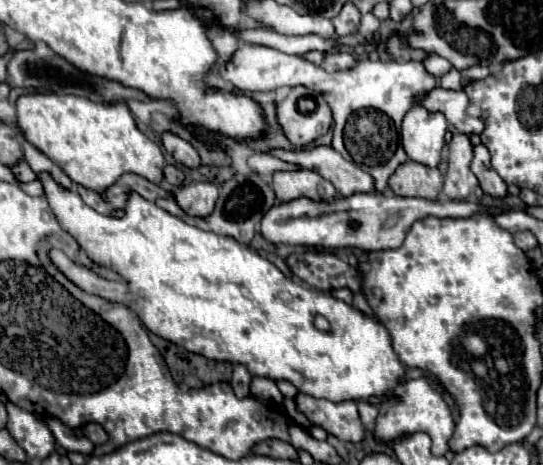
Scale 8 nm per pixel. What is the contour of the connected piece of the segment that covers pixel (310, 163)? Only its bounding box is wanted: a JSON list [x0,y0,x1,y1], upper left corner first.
[269,145,375,197]

